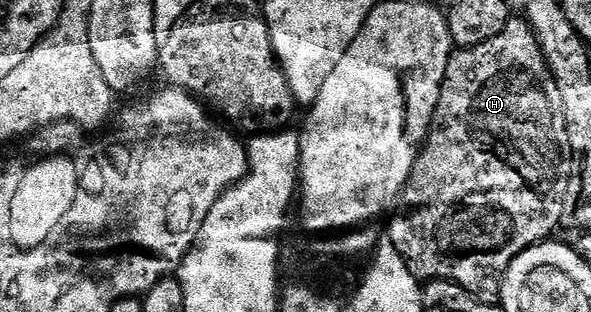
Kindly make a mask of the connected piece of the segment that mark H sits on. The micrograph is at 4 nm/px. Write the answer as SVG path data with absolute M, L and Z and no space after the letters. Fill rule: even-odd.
M509 20L500 27L499 30L495 31L491 36L485 37L483 40L460 49L457 49L453 53L452 57L448 59L448 67L444 73L444 79L440 85L440 95L438 96L438 102L436 104L436 111L432 116L432 124L428 127L428 136L424 140L423 147L419 154L416 155L416 163L414 168L410 172L408 177L408 184L400 191L398 195L398 203L400 202L400 211L392 218L392 223L386 228L386 234L392 238L394 246L398 248L398 252L404 258L405 264L410 268L410 272L417 280L443 280L446 282L454 282L457 286L460 286L463 290L467 290L469 294L479 295L480 290L488 290L497 285L501 281L502 275L505 270L508 269L508 265L512 262L512 259L516 257L517 254L522 253L522 251L527 248L527 246L535 246L537 242L543 242L545 240L551 239L553 237L552 229L555 228L556 224L559 222L560 218L562 220L563 213L563 203L562 194L556 191L556 181L560 178L560 165L563 164L564 158L566 162L566 154L560 151L560 142L562 146L562 135L564 134L564 114L560 111L560 97L556 91L556 81L552 78L551 72L548 71L548 65L544 59L544 53L540 50L540 42L536 39L536 31L528 25L527 21L520 20L520 22L515 22L515 20Z

